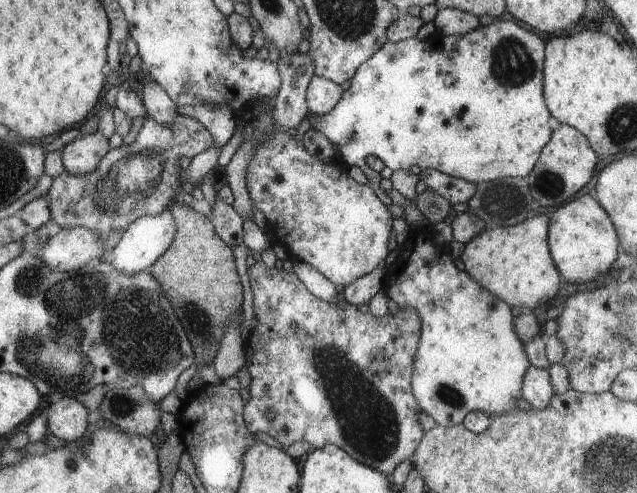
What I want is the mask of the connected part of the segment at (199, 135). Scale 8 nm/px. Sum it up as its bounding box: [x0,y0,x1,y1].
[46,114,214,238]

